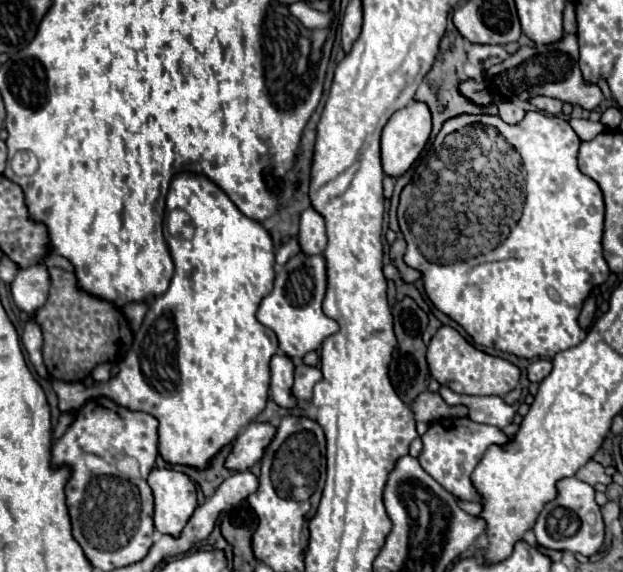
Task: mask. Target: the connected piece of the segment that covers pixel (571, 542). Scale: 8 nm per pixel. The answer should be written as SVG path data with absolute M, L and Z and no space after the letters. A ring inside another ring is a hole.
M568 477L568 479L562 479L558 481L558 499L554 499L554 503L546 505L546 509L540 513L536 525L534 525L534 535L538 539L538 545L546 547L546 549L556 549L556 551L572 551L572 553L582 553L582 555L592 555L596 553L602 543L604 543L604 523L602 523L602 513L600 513L600 507L596 505L594 501L594 487L576 479L576 477ZM556 507L562 507L562 509L568 509L572 511L574 515L580 517L580 529L576 535L572 537L554 537L550 531L548 531L548 517L550 513L556 509Z

